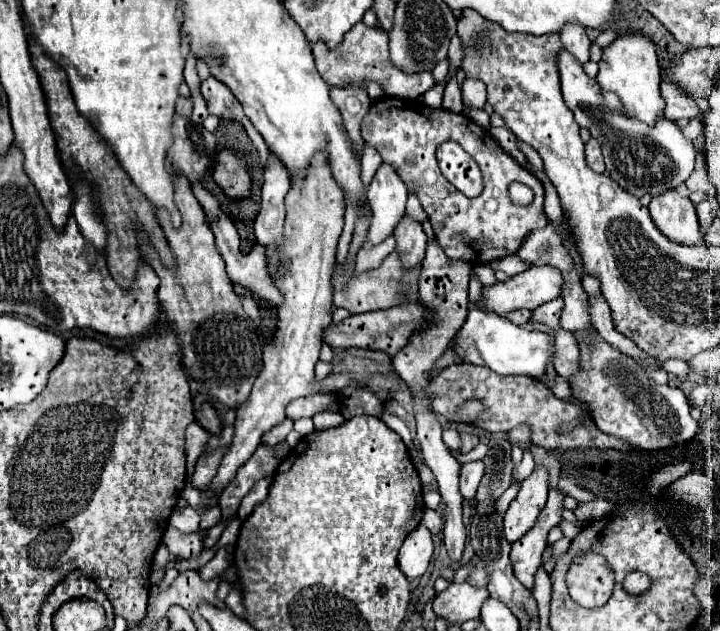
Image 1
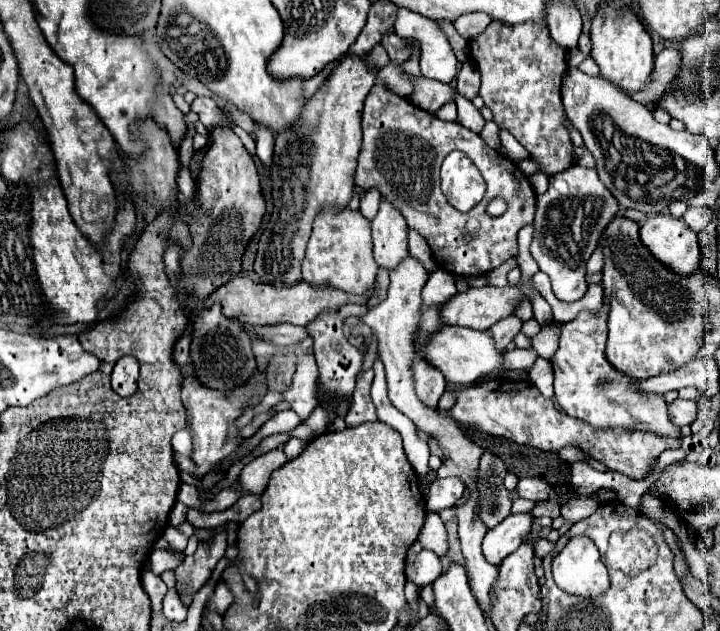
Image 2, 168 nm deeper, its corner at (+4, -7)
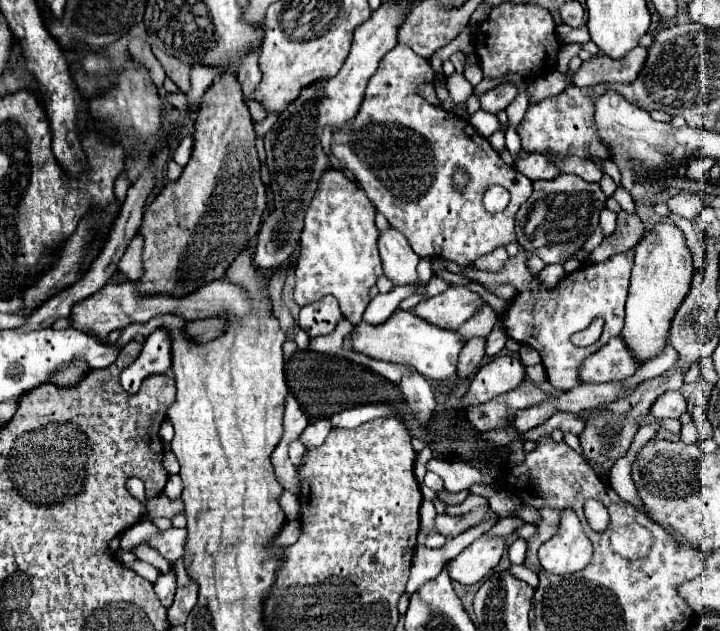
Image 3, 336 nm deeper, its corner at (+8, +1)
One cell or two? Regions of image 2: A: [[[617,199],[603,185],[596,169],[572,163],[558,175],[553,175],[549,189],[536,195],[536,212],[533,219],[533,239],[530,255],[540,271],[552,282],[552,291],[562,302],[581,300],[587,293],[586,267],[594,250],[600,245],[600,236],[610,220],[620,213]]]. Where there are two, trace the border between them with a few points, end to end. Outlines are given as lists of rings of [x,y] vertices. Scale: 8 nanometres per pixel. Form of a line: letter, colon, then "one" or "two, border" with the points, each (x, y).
A: one

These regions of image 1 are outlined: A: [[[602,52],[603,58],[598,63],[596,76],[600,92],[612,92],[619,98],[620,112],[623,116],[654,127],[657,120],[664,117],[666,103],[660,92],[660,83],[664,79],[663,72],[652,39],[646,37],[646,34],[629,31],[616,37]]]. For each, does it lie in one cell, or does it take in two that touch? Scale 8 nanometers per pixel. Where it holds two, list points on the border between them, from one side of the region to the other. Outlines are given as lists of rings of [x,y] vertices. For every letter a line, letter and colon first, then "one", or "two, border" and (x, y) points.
A: one

